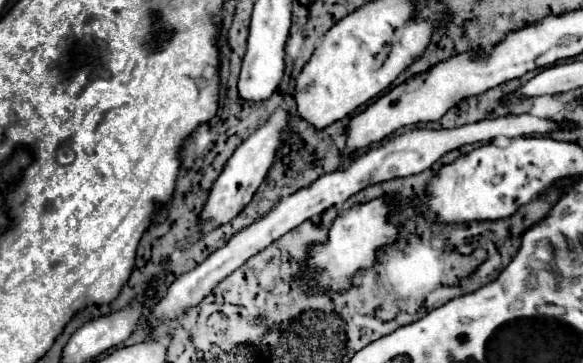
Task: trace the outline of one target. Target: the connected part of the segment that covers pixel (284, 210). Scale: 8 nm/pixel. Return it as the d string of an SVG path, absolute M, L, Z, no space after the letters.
M521 114L521 116L505 116L505 118L497 118L497 120L481 120L477 124L469 124L469 126L461 126L461 128L453 128L453 130L411 130L407 134L401 134L401 136L377 146L377 148L371 148L363 156L355 158L347 170L337 170L337 172L325 174L317 182L313 182L309 188L299 190L293 196L283 198L267 216L263 216L259 222L251 224L249 228L241 230L239 234L235 234L227 242L227 246L215 250L195 270L191 270L191 272L183 274L181 278L177 278L169 286L167 296L153 310L145 310L143 312L141 324L149 324L151 316L155 316L159 320L163 320L163 318L173 320L173 318L185 314L187 308L191 308L197 302L201 302L201 298L205 298L217 286L219 280L223 280L233 270L237 270L247 258L251 258L253 254L257 254L263 248L267 248L273 240L281 238L283 234L287 234L289 230L299 226L301 222L325 212L331 206L343 204L349 196L353 196L355 192L359 192L361 188L365 188L369 184L385 182L385 180L399 178L399 176L419 174L419 172L431 168L449 150L455 150L455 148L465 146L465 144L491 142L497 136L507 136L507 138L519 138L519 136L531 136L531 134L545 136L547 132L551 132L551 128L555 128L555 124L551 124L551 120L537 118L537 116L531 116L531 114Z

